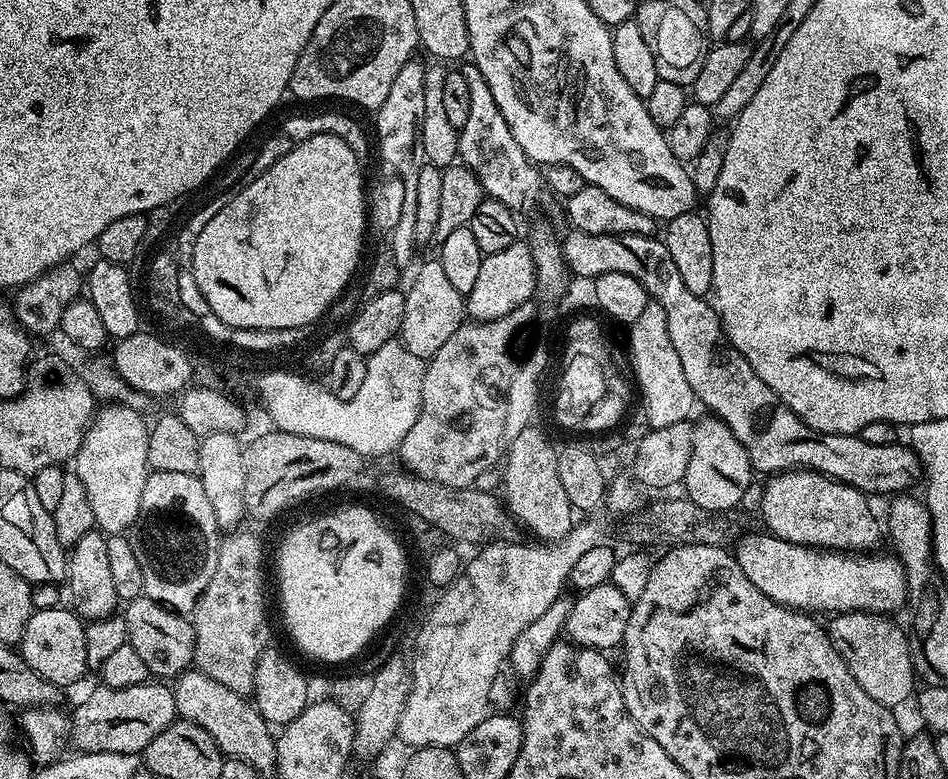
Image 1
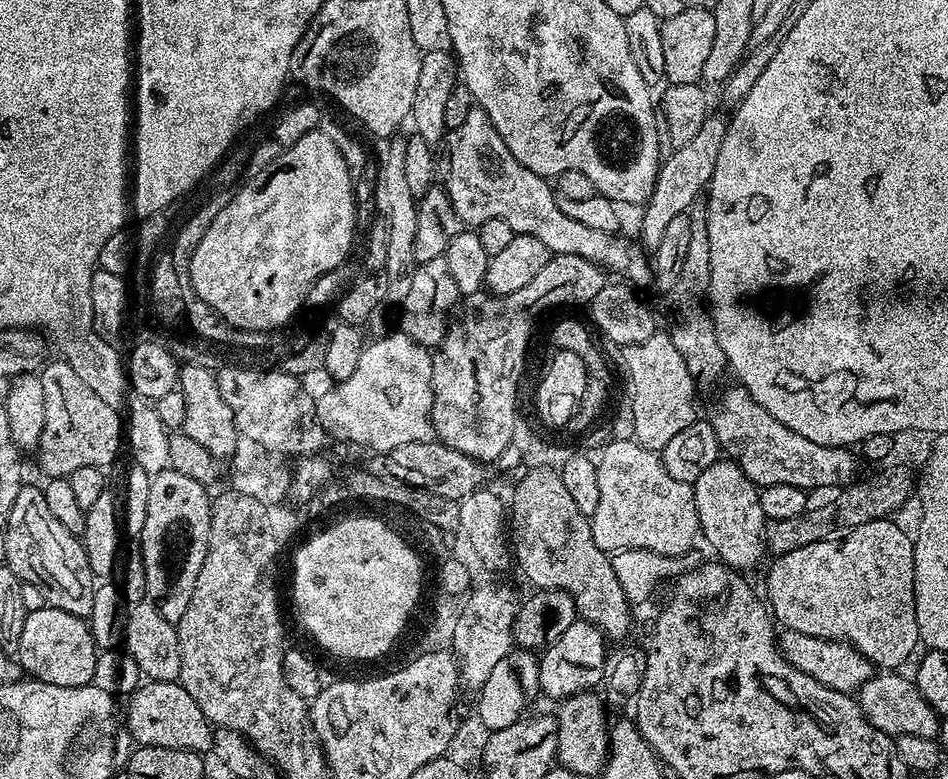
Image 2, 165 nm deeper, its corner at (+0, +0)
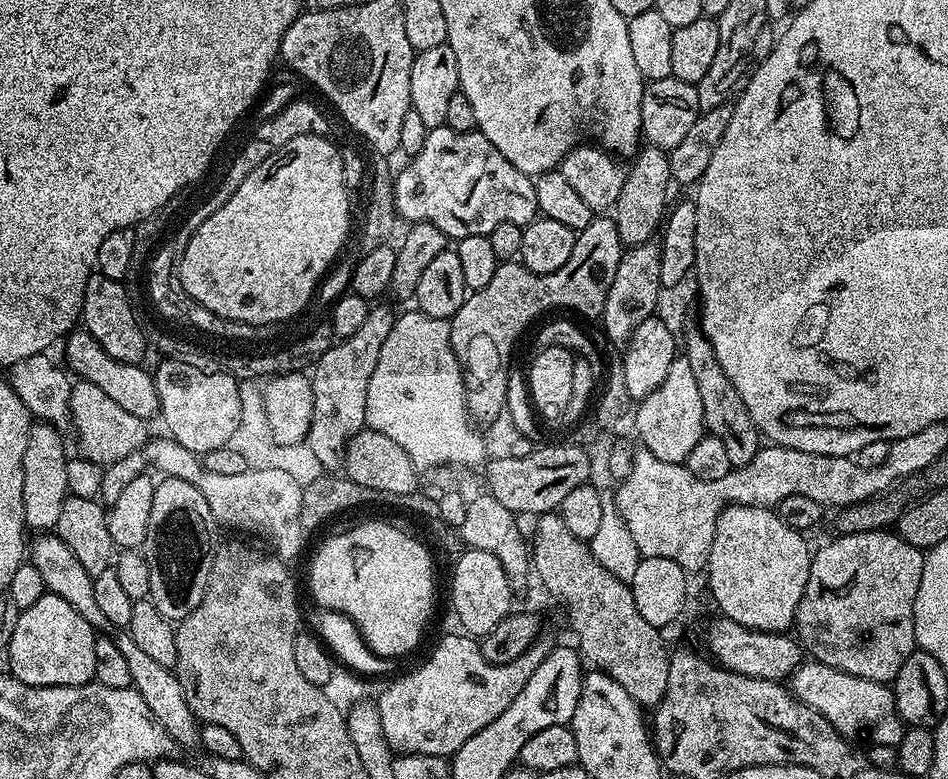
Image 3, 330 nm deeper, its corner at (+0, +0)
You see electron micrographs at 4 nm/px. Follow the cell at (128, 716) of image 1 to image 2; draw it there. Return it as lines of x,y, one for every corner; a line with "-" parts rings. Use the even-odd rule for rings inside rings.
157,680
145,683
127,697
128,712
126,723
128,732
137,745
157,744
171,748
189,748
201,754
212,752
213,725
198,710
198,702
186,694
186,690
178,682

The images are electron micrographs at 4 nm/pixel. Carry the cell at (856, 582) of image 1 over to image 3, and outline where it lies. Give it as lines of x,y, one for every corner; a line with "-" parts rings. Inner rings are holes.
892,530
850,532
837,537
837,540
812,552
806,590
796,611
795,635
803,651
807,655
809,652
812,655
809,657
815,663
866,678
870,682
891,685
898,670
902,670
902,662
906,662
906,658
917,651
914,598
918,594
918,582
922,582
925,553
910,546
910,542

